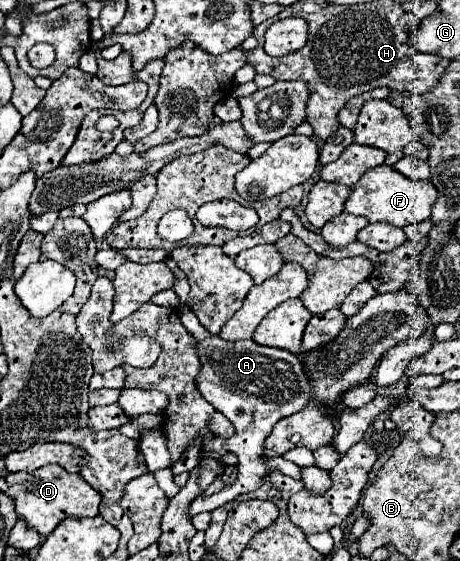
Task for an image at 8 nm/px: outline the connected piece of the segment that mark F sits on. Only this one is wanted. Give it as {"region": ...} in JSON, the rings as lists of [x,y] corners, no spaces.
{"region":[[[389,165],[375,167],[367,171],[357,187],[351,191],[351,197],[345,203],[345,211],[353,215],[363,215],[371,223],[375,221],[387,221],[395,227],[407,227],[411,223],[419,223],[431,217],[431,205],[437,199],[437,189],[431,181],[419,181],[419,179],[407,179],[405,175],[399,175]]]}

